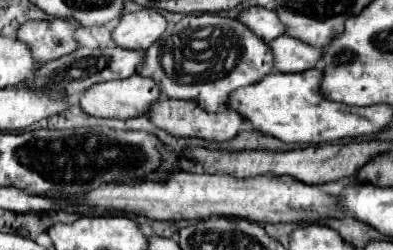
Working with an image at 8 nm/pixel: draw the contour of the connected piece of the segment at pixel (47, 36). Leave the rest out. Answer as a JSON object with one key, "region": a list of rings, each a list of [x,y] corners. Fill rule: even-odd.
{"region":[[[57,18],[53,22],[47,20],[31,20],[17,30],[17,40],[23,40],[35,60],[49,62],[59,56],[71,54],[79,48],[77,40],[73,38],[75,26],[67,24],[65,20]]]}

